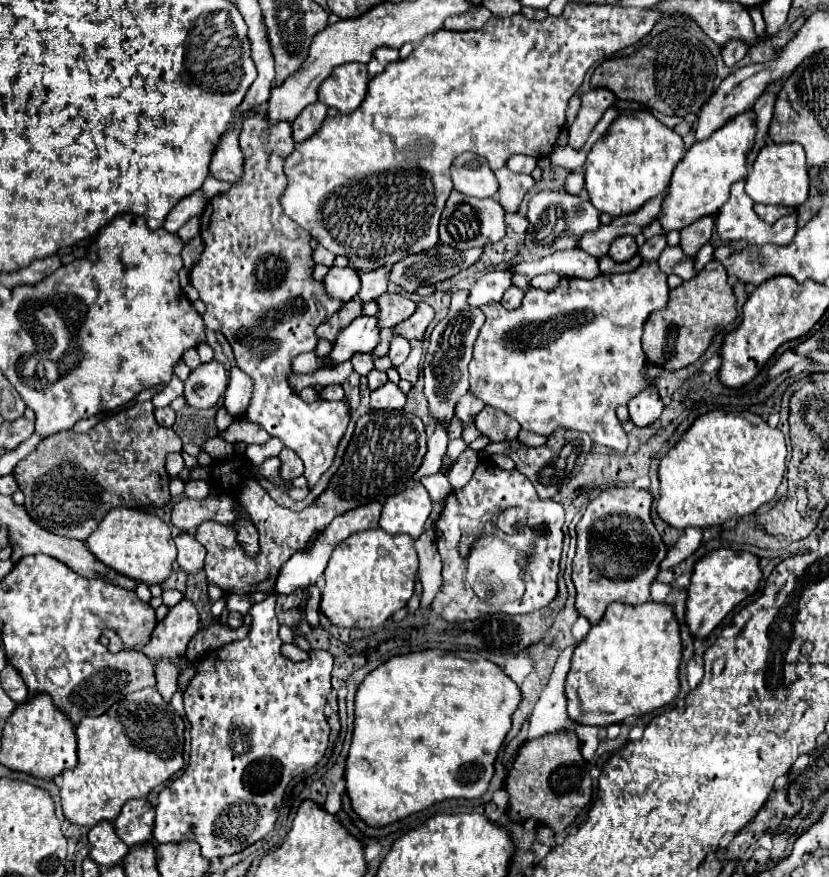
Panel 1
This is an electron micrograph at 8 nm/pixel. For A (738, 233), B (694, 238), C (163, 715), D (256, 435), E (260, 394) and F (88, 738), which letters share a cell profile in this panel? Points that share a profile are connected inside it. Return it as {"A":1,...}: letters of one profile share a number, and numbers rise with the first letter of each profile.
{"A":1,"B":2,"C":3,"D":4,"E":5,"F":3}

